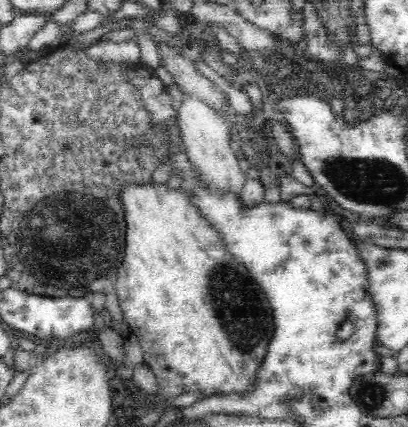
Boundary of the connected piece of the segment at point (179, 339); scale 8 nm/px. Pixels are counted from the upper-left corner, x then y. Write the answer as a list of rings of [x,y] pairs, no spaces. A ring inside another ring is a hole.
[[[150,184],[143,187],[129,186],[123,190],[124,209],[126,211],[125,221],[127,222],[126,248],[123,265],[119,268],[115,293],[117,301],[126,322],[130,325],[131,334],[134,334],[142,347],[142,354],[145,364],[155,374],[160,393],[168,398],[175,398],[183,393],[200,394],[202,399],[206,398],[248,398],[259,390],[259,368],[264,362],[269,342],[275,334],[273,323],[273,310],[268,302],[264,291],[256,281],[250,278],[244,266],[237,263],[224,249],[222,241],[218,239],[216,231],[200,217],[196,209],[191,208],[187,197],[182,190],[171,190],[167,185],[155,186]]]

